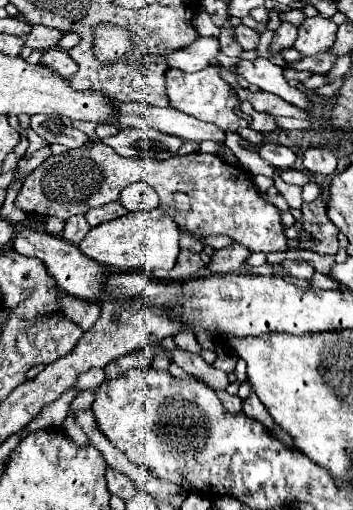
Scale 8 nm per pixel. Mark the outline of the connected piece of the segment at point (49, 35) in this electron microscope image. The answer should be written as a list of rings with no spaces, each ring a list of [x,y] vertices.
[[[32,26],[32,32],[30,32],[30,36],[28,36],[24,46],[30,46],[32,50],[48,52],[48,50],[56,48],[56,42],[58,42],[60,36],[62,36],[60,30],[46,28],[46,26]]]

